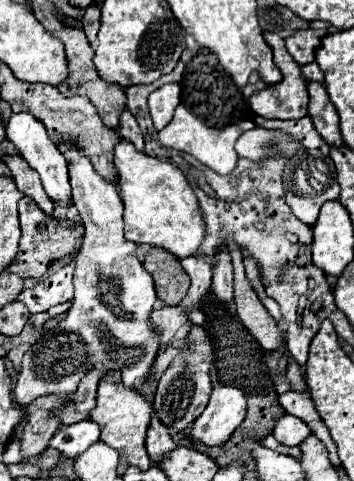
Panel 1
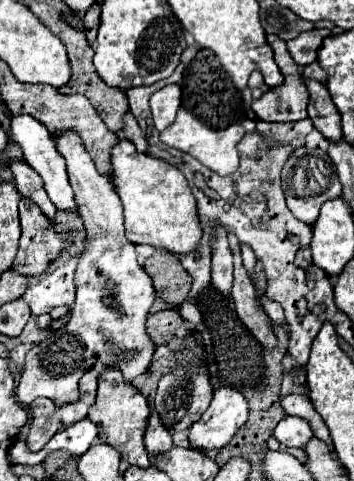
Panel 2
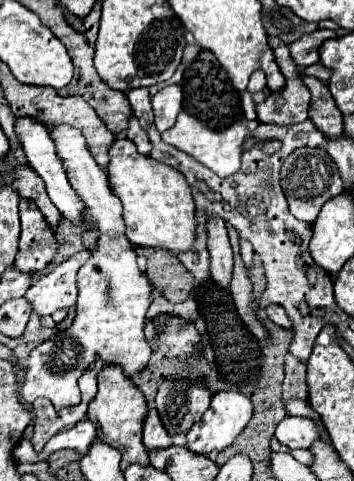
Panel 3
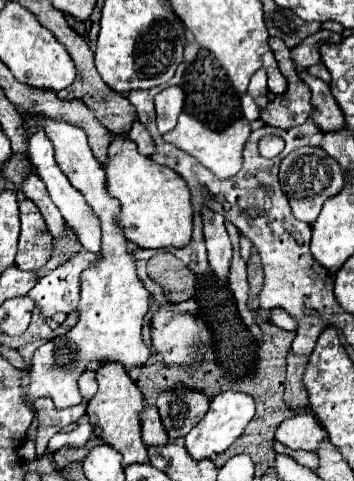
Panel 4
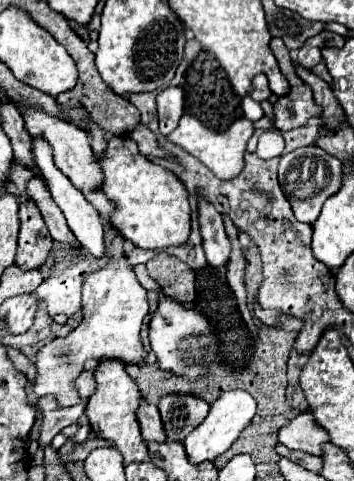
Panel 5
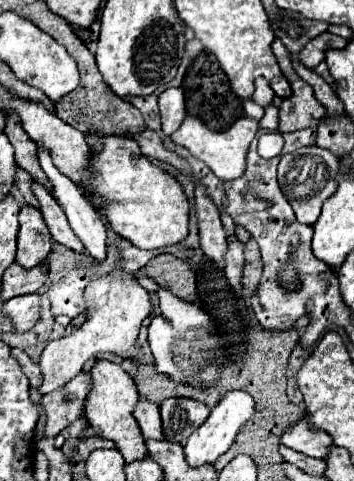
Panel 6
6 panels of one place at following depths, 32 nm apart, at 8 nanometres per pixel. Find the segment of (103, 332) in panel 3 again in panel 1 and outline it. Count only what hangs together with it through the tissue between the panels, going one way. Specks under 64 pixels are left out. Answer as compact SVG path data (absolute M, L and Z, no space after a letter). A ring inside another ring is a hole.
M64 142L58 146L60 152L68 160L70 170L70 186L72 186L72 202L76 204L82 222L86 226L84 242L80 248L80 254L76 256L76 270L74 270L74 298L70 310L62 316L60 324L46 334L42 334L42 340L34 344L22 358L22 370L18 374L16 386L14 386L14 402L18 406L28 406L38 396L48 394L70 394L78 388L78 382L96 366L102 364L106 370L120 370L124 386L134 388L134 382L138 378L146 378L152 370L152 360L156 358L160 338L154 330L154 324L150 324L150 316L156 308L158 296L154 290L154 280L150 272L142 266L142 262L136 256L136 244L124 238L124 204L112 184L108 184L104 178L100 178L90 160L72 144Z

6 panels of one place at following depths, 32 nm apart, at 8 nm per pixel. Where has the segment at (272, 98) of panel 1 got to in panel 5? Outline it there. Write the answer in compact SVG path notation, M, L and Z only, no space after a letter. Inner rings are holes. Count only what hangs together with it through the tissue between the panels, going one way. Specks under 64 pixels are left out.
M272 38L270 46L278 60L282 74L286 76L286 80L290 84L290 92L286 96L280 96L272 104L274 128L292 130L292 128L304 126L304 124L308 124L310 118L316 118L320 114L320 108L312 100L312 90L298 78L298 74L294 70L294 62L290 58L290 50L284 46L284 42L278 38Z

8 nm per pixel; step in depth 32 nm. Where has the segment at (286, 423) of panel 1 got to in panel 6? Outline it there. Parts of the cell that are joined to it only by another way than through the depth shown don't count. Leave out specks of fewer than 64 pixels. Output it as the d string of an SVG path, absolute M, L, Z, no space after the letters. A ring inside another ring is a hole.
M308 414L296 420L294 424L290 424L288 430L280 438L284 446L298 450L306 456L314 456L314 458L326 458L328 446L332 446L332 438L328 434L320 434L320 430L314 430L310 426Z

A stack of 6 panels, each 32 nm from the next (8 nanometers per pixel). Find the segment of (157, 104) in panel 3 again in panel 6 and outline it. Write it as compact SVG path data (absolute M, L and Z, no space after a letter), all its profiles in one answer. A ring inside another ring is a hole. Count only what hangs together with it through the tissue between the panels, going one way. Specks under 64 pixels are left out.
M182 88L164 90L158 96L158 106L160 106L160 118L162 118L162 132L170 136L186 116Z

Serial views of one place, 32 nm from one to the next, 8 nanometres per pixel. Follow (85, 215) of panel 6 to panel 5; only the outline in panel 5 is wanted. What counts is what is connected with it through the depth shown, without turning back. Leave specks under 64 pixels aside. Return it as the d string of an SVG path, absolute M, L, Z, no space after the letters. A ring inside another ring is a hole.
M36 136L36 138L32 140L32 154L34 154L34 164L36 164L36 168L40 170L42 180L46 182L46 186L48 186L48 190L50 190L50 194L52 194L52 200L54 200L54 202L58 204L58 208L62 210L62 214L64 214L64 218L66 218L70 230L72 230L74 236L78 238L80 246L82 246L86 252L90 252L90 254L94 254L96 258L100 258L100 256L104 254L104 230L102 230L102 220L100 220L98 212L86 202L86 198L78 192L78 188L74 188L72 182L56 168L54 160L52 160L52 146L50 146L44 138Z

